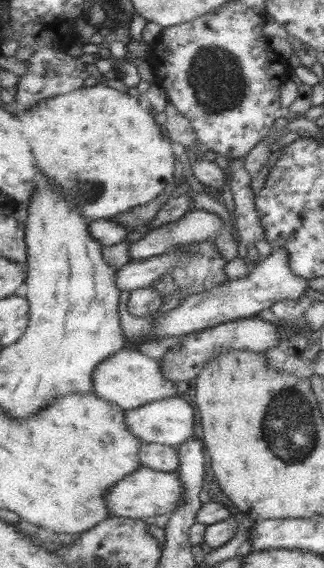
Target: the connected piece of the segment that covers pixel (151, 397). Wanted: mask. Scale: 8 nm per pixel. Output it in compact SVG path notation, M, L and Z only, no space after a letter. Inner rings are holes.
M123 348L103 361L94 372L95 393L101 399L107 399L125 410L136 410L151 402L165 398L179 397L179 388L171 379L167 379L160 360L149 358L131 348Z

